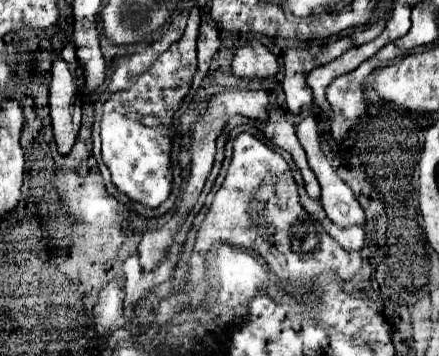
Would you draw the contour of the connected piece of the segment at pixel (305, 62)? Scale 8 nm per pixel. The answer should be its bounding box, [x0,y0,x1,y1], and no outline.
[282,19,386,115]

